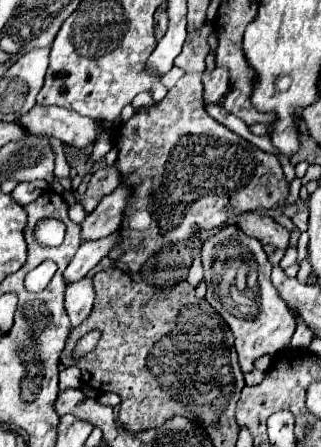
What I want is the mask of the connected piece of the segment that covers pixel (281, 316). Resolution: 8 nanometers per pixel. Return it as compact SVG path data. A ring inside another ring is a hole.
M234 223L224 225L214 235L204 239L200 259L208 287L206 301L216 309L216 313L224 317L224 321L232 329L242 373L254 369L254 359L266 353L274 355L290 347L290 339L296 331L296 321L270 281L272 265L262 249L262 243L256 237L246 235Z

